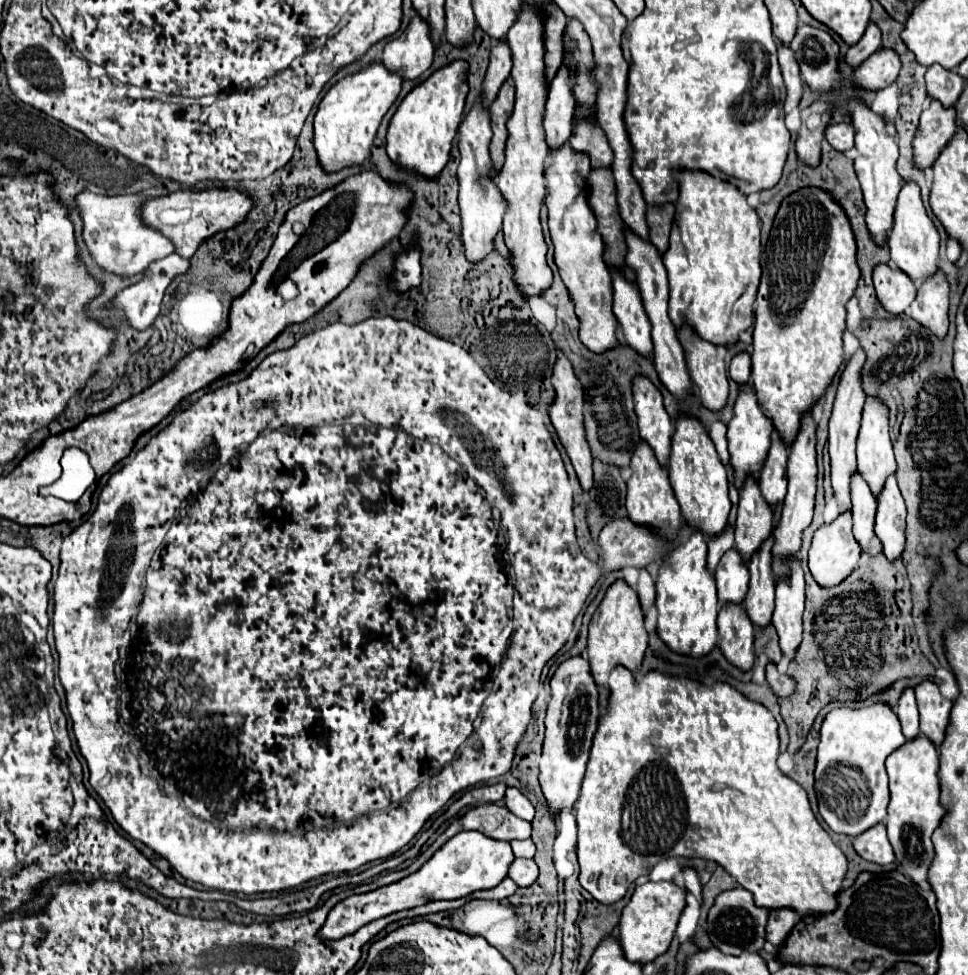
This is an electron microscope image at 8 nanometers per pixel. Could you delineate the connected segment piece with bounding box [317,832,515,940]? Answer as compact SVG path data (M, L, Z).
M459 832L443 848L439 848L433 854L433 858L427 860L415 874L411 874L395 884L377 888L373 892L349 896L343 902L335 904L333 910L329 912L325 924L319 928L317 936L323 940L339 940L347 934L353 934L361 926L365 926L377 918L383 918L387 914L415 908L429 900L451 900L451 898L467 896L475 890L489 890L507 876L507 870L509 870L513 858L515 856L511 852L509 842L489 838L481 832Z

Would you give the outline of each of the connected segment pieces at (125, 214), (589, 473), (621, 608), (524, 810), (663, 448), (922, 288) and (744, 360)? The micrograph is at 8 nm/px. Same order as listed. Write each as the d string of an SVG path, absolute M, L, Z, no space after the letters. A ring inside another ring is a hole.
M153 188L153 190L145 190L131 196L101 196L101 194L91 194L91 192L81 192L75 196L75 206L83 220L85 246L89 254L93 256L93 260L105 272L129 278L139 272L145 272L145 268L151 262L173 254L175 248L171 246L171 242L163 238L159 232L145 226L137 212L141 202L145 202L151 196L161 196L161 194L167 194L167 190Z
M557 354L557 362L553 366L553 386L555 386L557 396L549 410L551 422L557 430L561 444L565 446L565 450L573 462L573 468L577 472L577 478L579 478L583 490L589 490L593 486L593 470L591 470L593 456L591 456L589 444L585 440L585 430L583 430L583 386L579 386L579 380L573 374L571 362L567 362L567 358L563 358L563 354Z
M625 580L613 582L607 588L605 598L601 600L601 604L595 610L591 624L589 624L587 654L589 654L589 662L591 662L591 672L595 674L595 682L599 682L601 688L607 688L607 676L617 664L623 664L629 670L637 672L637 668L643 660L643 654L649 646L647 642L649 640L647 640L647 630L643 626L643 610L641 610L637 592Z
M507 788L507 792L505 792L505 806L507 806L515 816L519 816L519 818L523 818L523 820L527 820L527 822L533 820L533 814L535 814L533 804L531 804L517 788Z
M643 374L633 378L633 402L635 414L639 418L641 438L653 448L657 460L667 464L667 454L671 450L673 422L663 406L663 396L659 388Z
M937 270L931 274L931 278L925 278L919 284L917 298L911 304L911 316L927 326L931 332L943 336L947 334L949 320L947 320L947 310L949 310L949 282L947 276Z
M739 352L733 356L731 366L729 366L729 376L737 384L751 380L751 356L749 356L749 352Z

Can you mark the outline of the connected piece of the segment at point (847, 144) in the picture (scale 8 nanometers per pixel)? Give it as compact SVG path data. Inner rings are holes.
M829 124L827 130L825 130L825 136L827 136L827 142L839 150L839 152L849 152L853 148L853 136L855 136L855 130L851 124Z

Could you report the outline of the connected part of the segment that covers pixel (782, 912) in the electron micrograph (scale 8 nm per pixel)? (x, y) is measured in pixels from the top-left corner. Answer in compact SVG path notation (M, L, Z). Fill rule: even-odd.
M779 908L769 912L769 924L767 924L767 940L779 948L783 944L783 938L791 932L795 922L799 920L799 914L793 908Z

